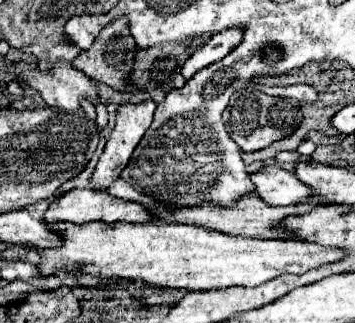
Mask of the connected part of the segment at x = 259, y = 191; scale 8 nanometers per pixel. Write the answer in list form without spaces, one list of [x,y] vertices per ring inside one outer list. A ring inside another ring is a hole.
[[[264,165],[260,171],[250,175],[254,183],[254,193],[266,205],[298,205],[310,199],[310,191],[298,183],[298,177],[292,171],[286,171],[276,165]]]

